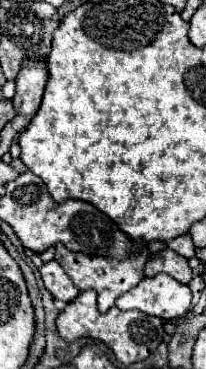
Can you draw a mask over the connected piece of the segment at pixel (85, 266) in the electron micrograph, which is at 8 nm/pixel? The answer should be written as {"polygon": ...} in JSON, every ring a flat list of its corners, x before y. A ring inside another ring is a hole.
{"polygon":[[138,242,140,254,136,254,136,258,126,258,122,262,116,262,112,258,92,258,86,254,76,254,76,252,70,252,64,244,58,244,56,262,64,268,64,272,70,276,70,280,74,282,74,286,78,290,96,290,98,292,98,310,108,312,114,306,118,296,122,296,124,292,134,288,144,278,144,264,148,258,148,252,144,248,146,246,142,242]]}

